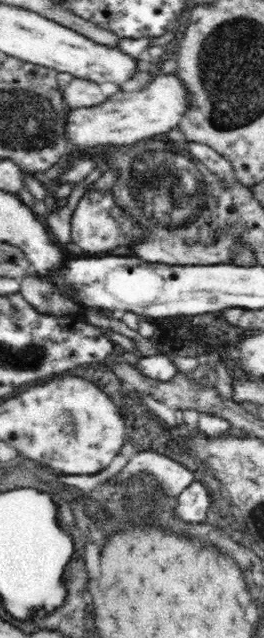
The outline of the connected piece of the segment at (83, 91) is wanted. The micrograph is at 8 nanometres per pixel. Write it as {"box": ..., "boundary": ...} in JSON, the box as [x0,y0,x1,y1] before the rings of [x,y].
{"box":[62,78,108,109],"boundary":[[[74,78],[62,88],[62,97],[69,109],[76,109],[105,103],[108,96],[103,95],[96,82]]]}

